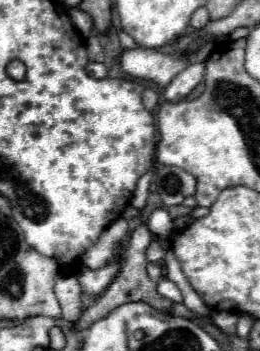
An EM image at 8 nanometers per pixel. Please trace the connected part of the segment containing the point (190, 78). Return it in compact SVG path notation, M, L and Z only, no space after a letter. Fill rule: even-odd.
M191 64L191 66L187 66L165 88L163 100L167 100L167 102L179 102L179 100L183 100L203 80L203 76L205 76L205 64Z

